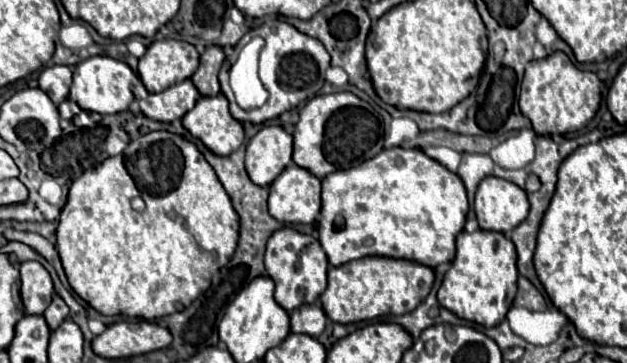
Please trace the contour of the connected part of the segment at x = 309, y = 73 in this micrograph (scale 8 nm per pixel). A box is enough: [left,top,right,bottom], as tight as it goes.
[219,20,331,124]

